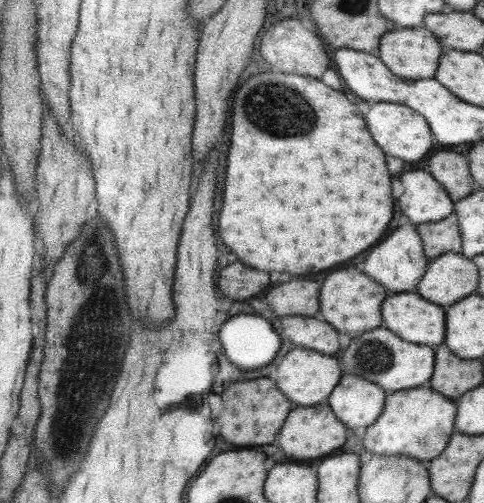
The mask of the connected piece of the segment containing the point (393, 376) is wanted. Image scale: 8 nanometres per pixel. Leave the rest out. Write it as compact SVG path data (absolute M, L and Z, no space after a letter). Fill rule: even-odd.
M384 326L368 330L352 338L345 352L341 354L341 360L345 373L374 382L387 393L427 385L435 364L434 351L429 346L403 342Z

